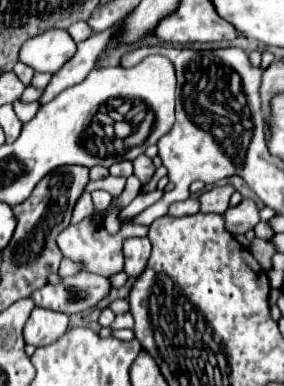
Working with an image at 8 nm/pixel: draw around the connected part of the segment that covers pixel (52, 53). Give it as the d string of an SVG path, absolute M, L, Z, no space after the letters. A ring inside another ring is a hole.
M63 29L45 31L21 47L19 61L41 73L57 73L77 51L77 43Z

